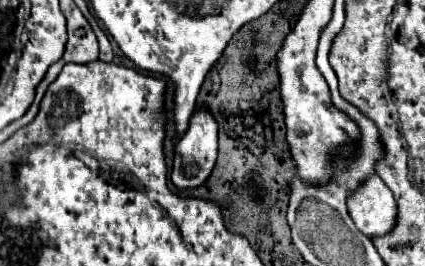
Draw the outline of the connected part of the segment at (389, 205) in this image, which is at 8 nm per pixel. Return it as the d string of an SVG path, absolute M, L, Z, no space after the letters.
M377 174L367 176L365 184L347 196L347 208L355 226L369 238L381 236L395 226L395 198Z

